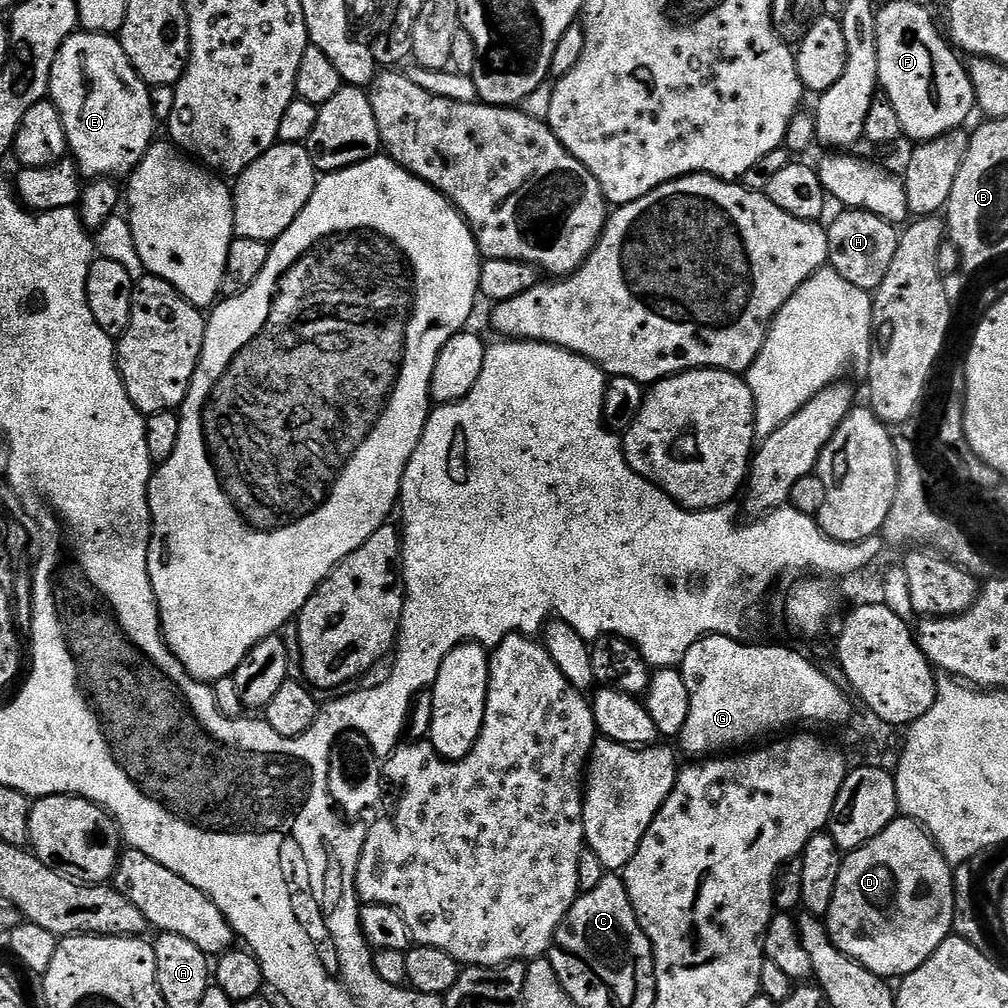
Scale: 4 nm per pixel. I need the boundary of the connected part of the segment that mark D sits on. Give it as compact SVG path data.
M897 818L882 830L869 844L863 844L855 852L843 857L838 874L838 886L834 890L832 905L826 917L828 933L851 960L857 960L875 976L903 978L922 966L942 946L942 942L953 935L954 882L953 865L940 853L928 831L916 820Z

